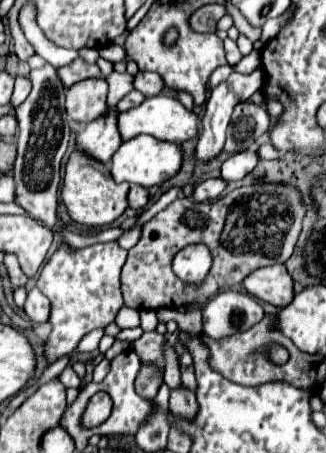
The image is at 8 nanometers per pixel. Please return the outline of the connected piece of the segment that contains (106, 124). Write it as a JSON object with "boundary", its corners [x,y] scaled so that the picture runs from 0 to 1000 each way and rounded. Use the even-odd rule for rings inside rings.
{"boundary":[[[344,243],[331,260],[294,260],[270,269],[264,283],[233,296],[233,327],[288,353],[307,353],[313,362],[337,358],[368,318],[374,309],[356,278],[356,243]]]}

